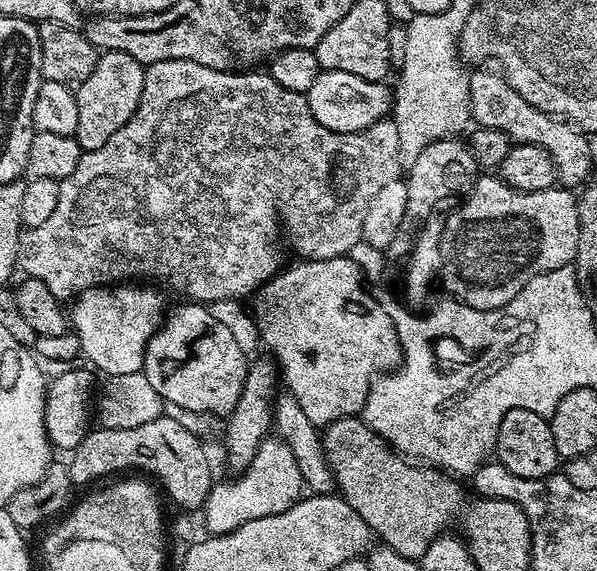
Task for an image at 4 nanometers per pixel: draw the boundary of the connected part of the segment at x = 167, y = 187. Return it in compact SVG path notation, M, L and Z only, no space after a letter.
M169 59L168 61L156 61L146 67L144 73L144 93L140 93L140 105L136 109L134 116L127 121L123 127L116 129L116 133L112 133L112 137L108 137L108 141L104 141L104 145L100 145L100 149L88 151L80 157L80 165L76 165L76 170L66 179L61 180L59 185L59 201L56 202L56 209L52 215L42 225L35 227L26 227L22 235L18 239L18 267L26 270L25 274L29 278L36 281L44 281L44 285L48 285L48 290L54 296L63 301L73 300L82 291L87 291L93 287L101 287L103 285L118 285L123 282L122 279L127 275L130 281L146 281L142 279L151 279L154 283L163 283L166 287L171 287L174 291L179 291L182 295L187 295L187 300L203 305L214 305L217 299L242 299L253 296L262 284L273 279L280 270L280 262L278 263L278 251L274 248L274 214L278 214L280 222L286 226L286 231L291 235L290 243L299 251L302 259L334 259L337 255L349 256L352 245L356 245L363 238L362 222L366 219L366 209L370 202L376 197L376 193L380 193L380 189L384 189L384 185L388 185L392 181L400 178L404 171L404 160L402 158L402 150L400 149L400 133L396 133L396 125L393 118L387 117L376 121L370 128L364 129L362 132L344 133L338 135L330 129L326 129L316 121L316 117L312 115L306 103L306 96L296 93L292 89L284 89L284 85L276 82L269 73L258 72L258 69L246 69L239 73L237 70L217 71L216 69L208 69L204 65L196 65L196 61L180 61L179 59Z

